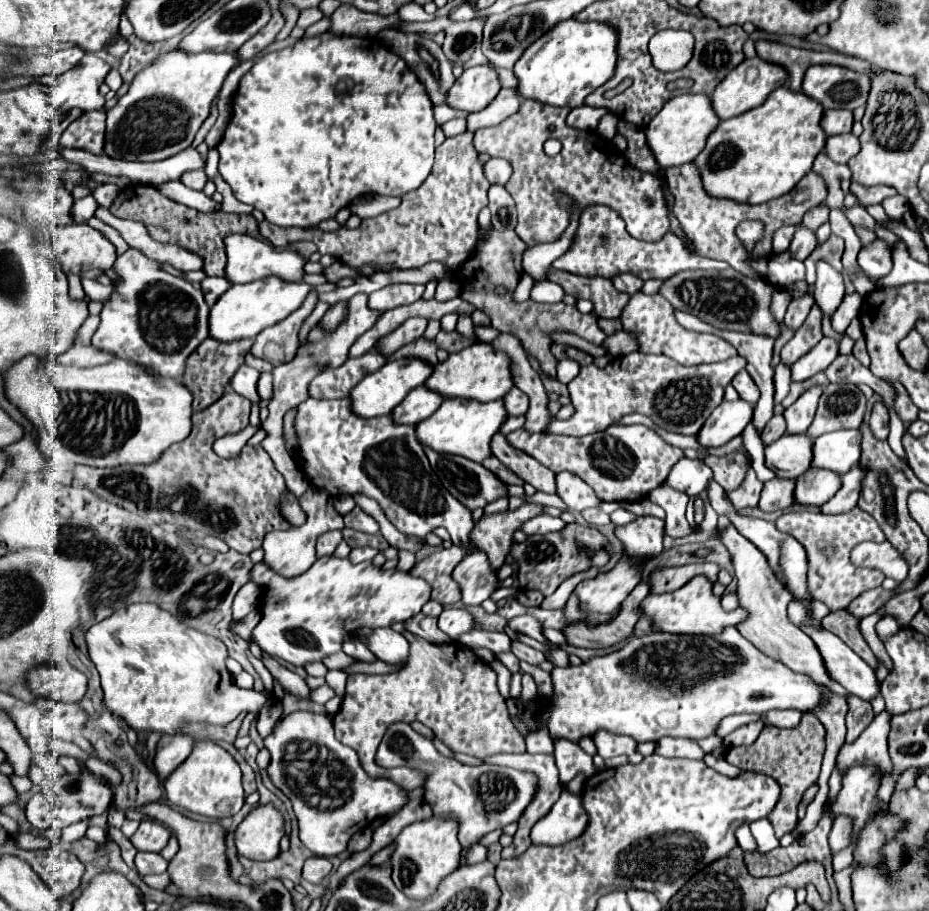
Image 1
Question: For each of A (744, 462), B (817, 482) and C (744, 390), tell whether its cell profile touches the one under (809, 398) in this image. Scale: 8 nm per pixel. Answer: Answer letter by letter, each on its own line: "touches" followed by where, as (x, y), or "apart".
A: apart
B: apart
C: apart

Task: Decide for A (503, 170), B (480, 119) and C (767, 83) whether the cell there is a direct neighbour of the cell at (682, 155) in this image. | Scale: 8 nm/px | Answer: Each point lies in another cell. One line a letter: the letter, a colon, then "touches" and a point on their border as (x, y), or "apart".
A: apart
B: apart
C: touches (712, 109)

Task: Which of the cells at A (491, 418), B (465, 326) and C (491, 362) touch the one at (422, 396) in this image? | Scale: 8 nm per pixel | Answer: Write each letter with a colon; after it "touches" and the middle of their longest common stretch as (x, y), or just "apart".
A: touches (431, 413)
B: apart
C: touches (433, 392)

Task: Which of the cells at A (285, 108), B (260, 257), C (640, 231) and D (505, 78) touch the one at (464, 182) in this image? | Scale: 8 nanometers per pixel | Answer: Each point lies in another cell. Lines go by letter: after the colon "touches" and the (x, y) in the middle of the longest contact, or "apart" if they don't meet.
A: touches (426, 176)
B: touches (272, 244)
C: touches (473, 145)
D: apart

